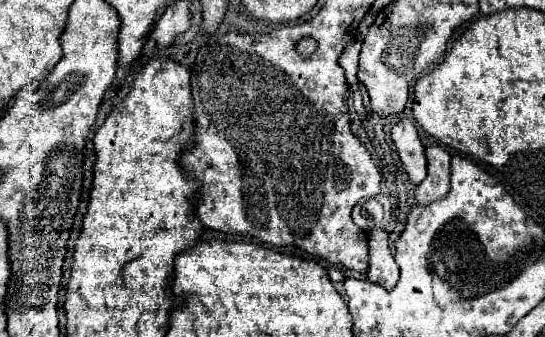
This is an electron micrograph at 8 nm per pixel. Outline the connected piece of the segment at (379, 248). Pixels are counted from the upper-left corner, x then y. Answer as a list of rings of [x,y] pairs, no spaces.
[[[373,229],[368,233],[369,267],[367,279],[393,289],[399,281],[399,267],[389,249],[389,233],[383,229]]]

